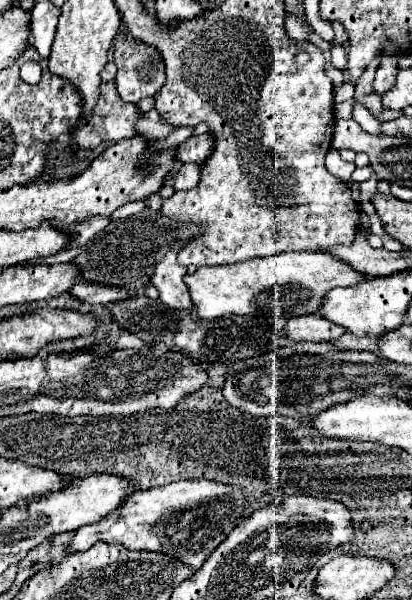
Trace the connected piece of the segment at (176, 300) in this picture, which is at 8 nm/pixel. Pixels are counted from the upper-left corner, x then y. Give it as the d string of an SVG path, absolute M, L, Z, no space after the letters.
M168 252L160 264L156 264L152 274L152 284L160 292L160 300L170 308L192 308L188 286L184 284L186 268L178 266L176 252Z

